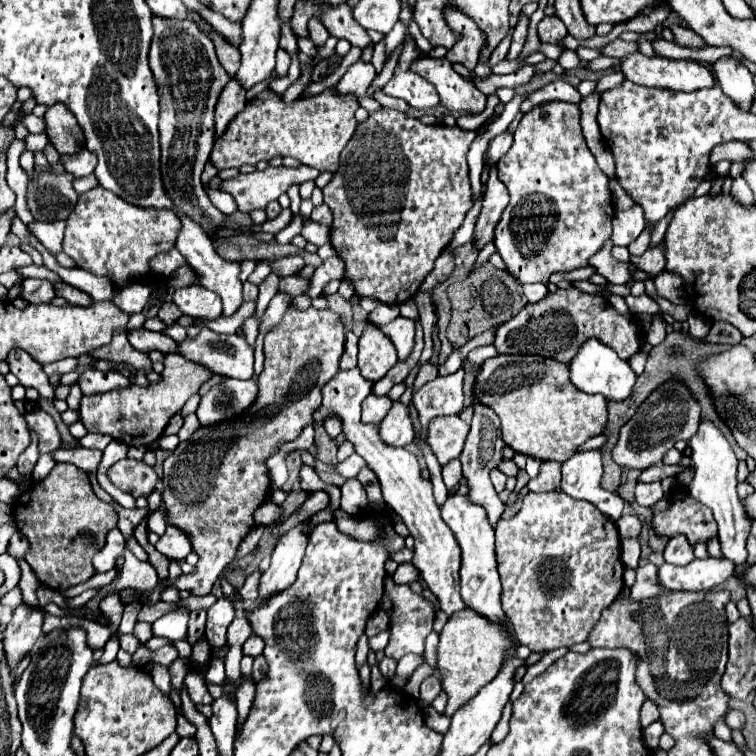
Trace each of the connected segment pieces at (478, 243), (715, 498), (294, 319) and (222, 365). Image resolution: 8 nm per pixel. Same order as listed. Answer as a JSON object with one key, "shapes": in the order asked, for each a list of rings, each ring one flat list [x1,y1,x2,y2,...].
{"shapes":[[[489,173,487,190,485,190,483,200,481,200,481,212,479,212,477,224,475,224,475,240,473,240,473,246,475,246,477,252,485,244,493,242,495,228,497,228,497,224,501,220,501,214,507,208,507,204,509,204,507,188,499,180,497,173]],[[701,420,701,426,697,434,689,440,689,446,693,450,693,468,695,476,693,480,685,486,685,492,699,500,701,504,709,506,713,510,713,516,719,526,719,542,721,542,721,552,725,558,733,560,735,564,745,564,747,552,745,552,745,542,747,534,751,528,751,520,745,516,743,504,737,496,737,458,727,442,725,434,711,422,711,420]],[[289,308,287,314,285,314,285,318,283,318,283,322,281,322,279,326,275,326,273,330,269,330,267,336,265,336,265,368,263,368,263,372,259,374,259,394,257,394,257,400,255,400,243,414,239,414,239,416,233,418,233,420,223,420,223,422,219,422,219,424,213,424,213,426,199,426,199,428,193,432,193,436,191,436,191,440,189,440,187,444,181,442,181,444,177,446,177,450,171,452,171,454,165,458,165,462,163,462,161,486,163,486,163,504,165,504,167,522,169,522,171,526,183,530,187,536,225,536,225,542,221,542,221,540,199,540,199,542,193,544,193,552,199,556,197,572,191,574,191,576,179,578,179,580,177,580,177,589,180,591,191,590,193,594,211,592,211,586,215,584,215,580,217,580,219,572,223,570,223,566,227,566,229,562,233,562,239,544,255,530,253,514,255,514,255,510,267,500,267,492,271,490,271,478,269,478,269,470,267,470,267,464,265,464,265,462,267,462,267,458,273,456,285,442,295,440,295,438,301,434,301,430,303,430,307,424,313,422,313,414,319,410,321,398,323,398,323,396,321,396,321,388,339,372,339,358,341,358,341,352,343,352,343,344,345,344,345,326,341,324,341,320,339,320,339,316,337,316,335,312,331,312,331,310,315,310,315,308,309,308,307,312,299,312,299,310,295,310,295,308]],[[201,328,195,340,179,344,181,354,196,364,207,366,215,375,249,380,253,376,253,350,237,334,215,334]]]}

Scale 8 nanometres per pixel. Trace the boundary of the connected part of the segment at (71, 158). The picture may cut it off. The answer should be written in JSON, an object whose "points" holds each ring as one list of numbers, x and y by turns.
{"points":[[79,144,79,152,61,156,61,164,63,164,65,172,81,178,81,176,89,176,95,170,97,156,95,156,95,152,87,150,85,144]]}

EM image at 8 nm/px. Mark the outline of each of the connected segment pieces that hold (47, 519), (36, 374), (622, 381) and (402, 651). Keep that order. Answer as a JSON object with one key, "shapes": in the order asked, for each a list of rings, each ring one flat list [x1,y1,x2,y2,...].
{"shapes":[[[65,462,55,464,55,468,49,472,49,476,45,480,35,482,25,494,19,496,17,504,13,504,13,518,15,518,15,524,17,524,19,532,31,544,31,548,25,556,27,564,31,566,31,570,35,572,37,580,43,586,53,588,57,592,65,592,71,586,83,584,83,582,87,582,89,578,93,578,97,574,97,570,93,568,91,558,93,558,95,552,99,552,105,546,107,532,117,526,115,508,97,498,97,494,93,492,93,486,91,486,89,472,77,468,75,464,65,464]],[[25,350,9,352,7,362,9,362,11,372,19,378,19,382,25,388,35,388,41,394,41,398,53,402,53,386,51,386,47,374,43,372,43,366,37,364]],[[589,338,583,342,571,360,571,382,575,388,587,394,603,394,607,400,623,400,633,392,635,386,635,372,629,368,627,360,619,358,619,354,603,344,597,338]],[[391,576,385,578,385,596,393,602,393,608,389,612,391,618,391,626,389,626,389,644,385,648,385,656,393,658,393,660,401,660,405,654,413,652,413,654,423,654,425,650,425,638,431,634,433,630,433,618,435,618,435,610,431,606,431,602,427,602,423,596,415,594,409,586,403,584,393,584]]]}

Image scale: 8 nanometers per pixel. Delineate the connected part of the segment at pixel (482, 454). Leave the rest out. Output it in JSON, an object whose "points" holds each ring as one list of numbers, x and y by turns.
{"points":[[473,396,473,420,471,420,471,432,467,436,467,442,465,442,465,448,461,452,461,464,463,464,463,476,467,478,469,482,469,498,477,504,481,504,485,510,487,510,487,516,489,516,489,522,495,526,501,512,503,512,503,502,499,500,497,492,493,490,493,484,489,480,489,470,495,468,503,456,501,456,501,450,505,446,505,442,501,440,501,428,499,428,499,418,497,414,493,412,493,408,487,408,485,404,479,404,477,398]]}

